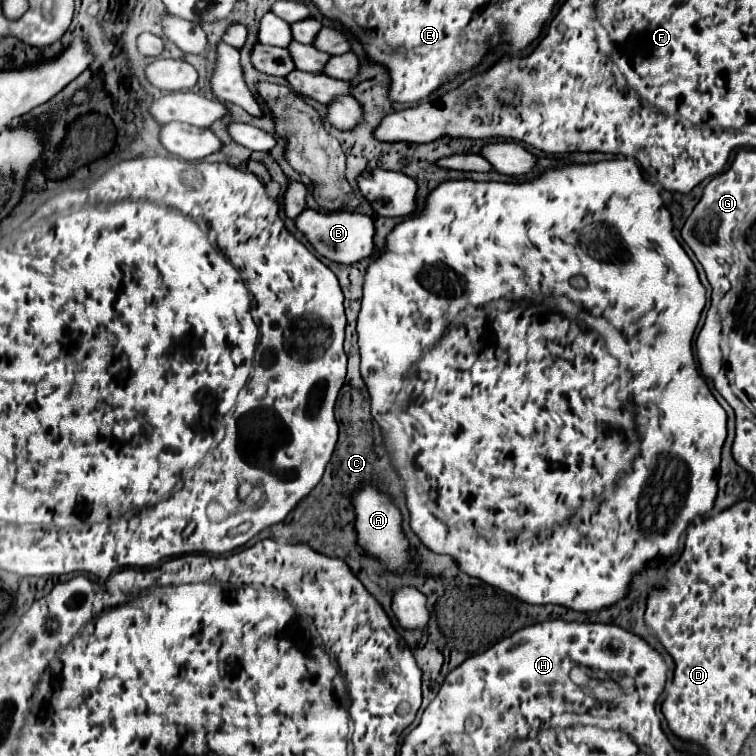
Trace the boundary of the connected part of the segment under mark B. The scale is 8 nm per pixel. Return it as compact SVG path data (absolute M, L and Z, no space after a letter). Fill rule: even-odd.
M305 209L295 219L297 229L309 239L309 243L315 247L315 251L331 261L337 263L357 263L373 253L373 219L363 213L351 213L351 211L335 211L335 213L323 213L317 209Z

